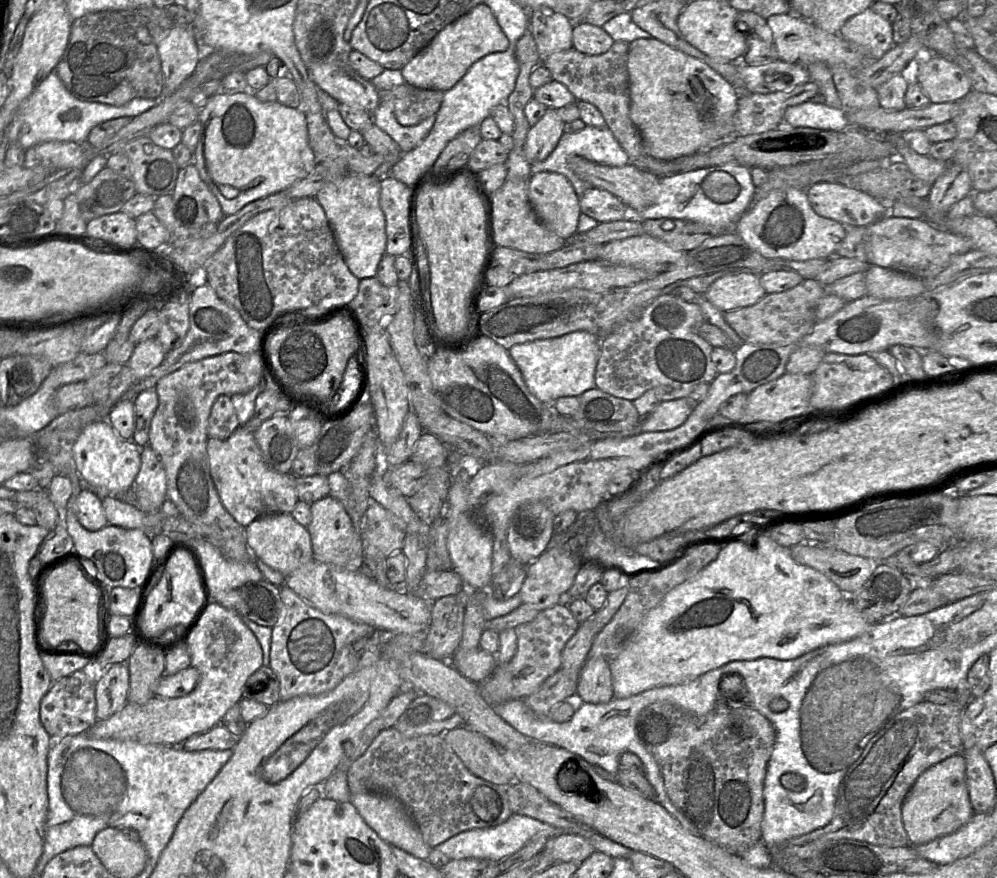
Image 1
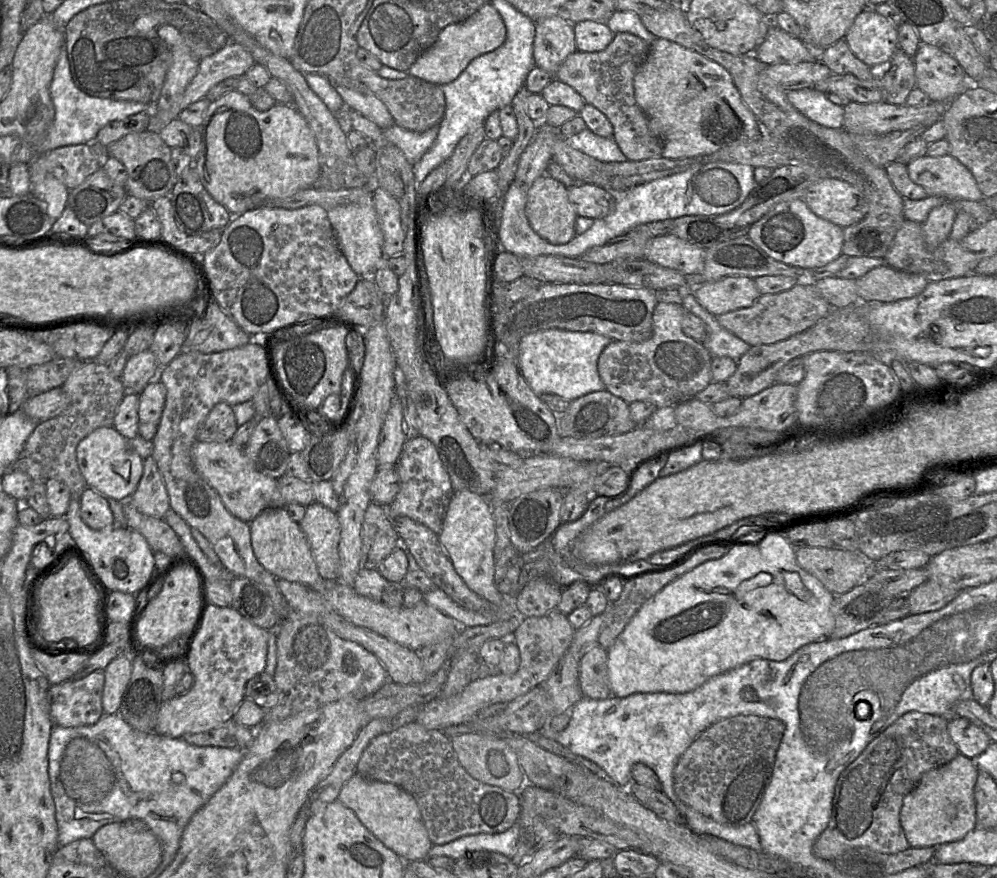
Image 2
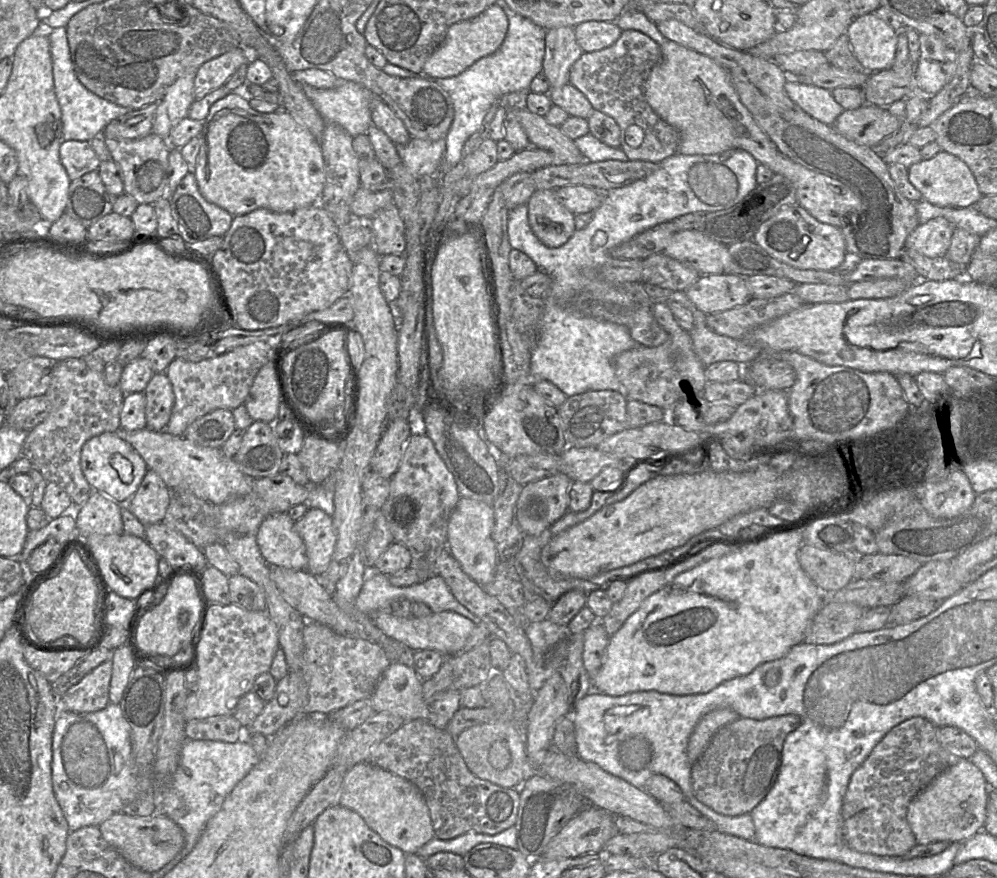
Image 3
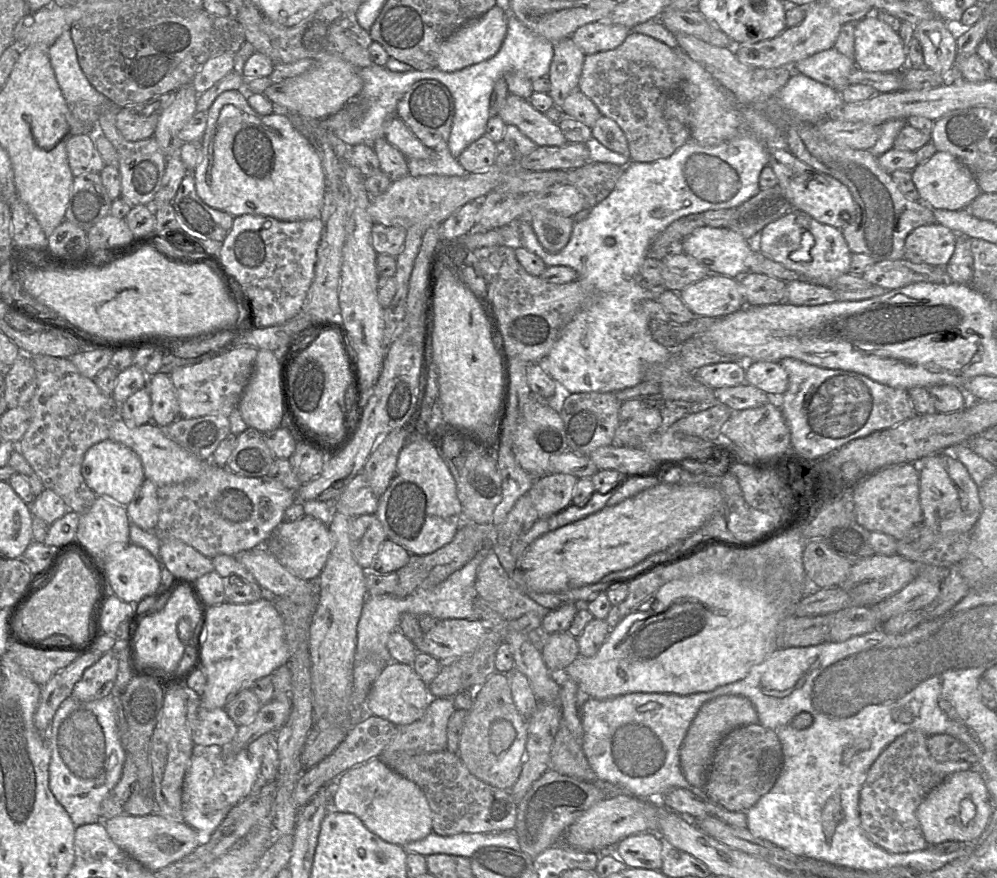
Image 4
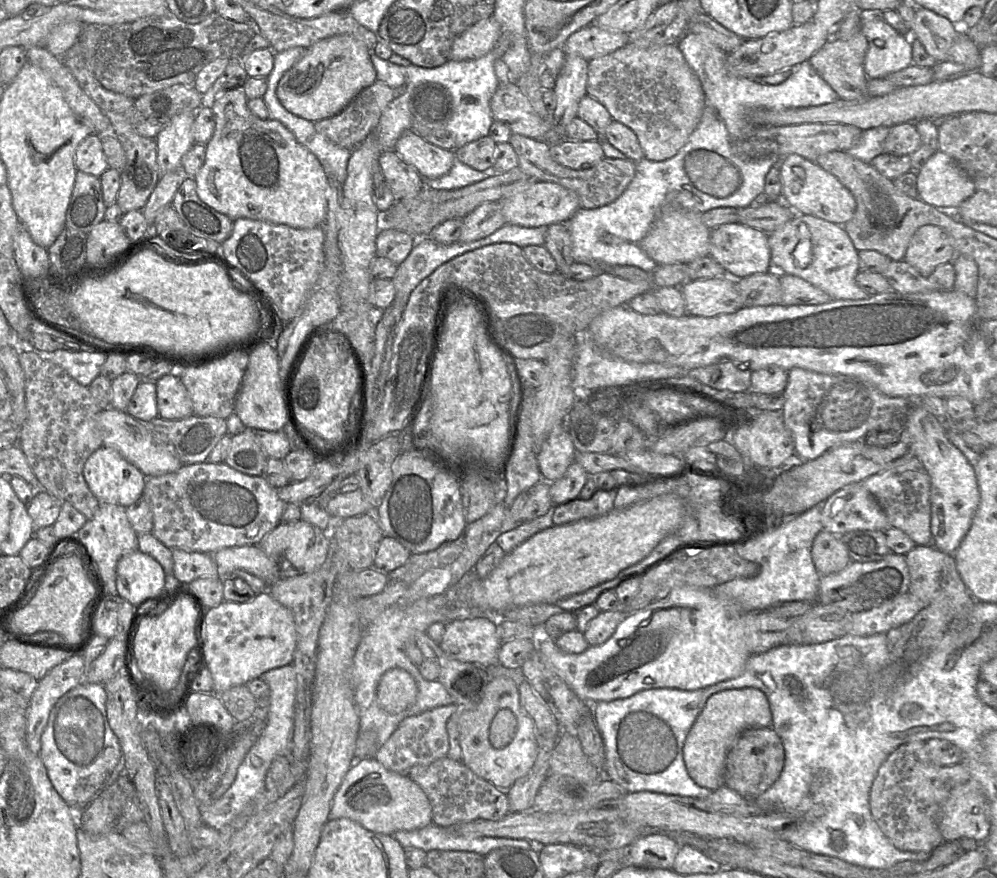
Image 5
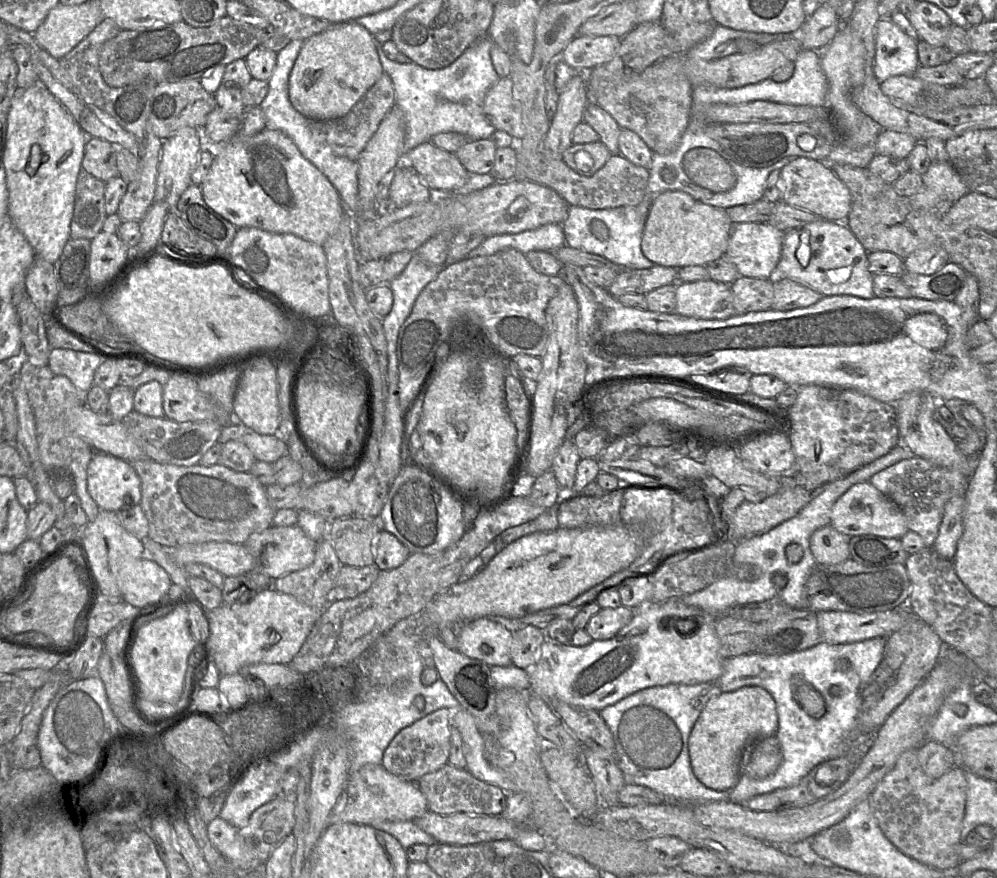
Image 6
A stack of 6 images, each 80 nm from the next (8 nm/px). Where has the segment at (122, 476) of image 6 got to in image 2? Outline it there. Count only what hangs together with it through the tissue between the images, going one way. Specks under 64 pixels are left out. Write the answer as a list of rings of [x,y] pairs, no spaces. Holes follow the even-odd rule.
[[[113,427],[97,428],[82,439],[76,448],[76,460],[87,485],[117,501],[132,496],[143,474],[143,459]]]

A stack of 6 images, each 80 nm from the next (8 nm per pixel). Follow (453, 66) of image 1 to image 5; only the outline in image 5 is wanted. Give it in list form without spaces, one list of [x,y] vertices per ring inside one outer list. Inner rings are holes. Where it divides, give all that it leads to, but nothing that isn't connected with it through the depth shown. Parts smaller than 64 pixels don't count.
[[[493,16],[482,19],[454,40],[449,60],[463,61],[480,58],[496,47],[502,34],[500,24]]]

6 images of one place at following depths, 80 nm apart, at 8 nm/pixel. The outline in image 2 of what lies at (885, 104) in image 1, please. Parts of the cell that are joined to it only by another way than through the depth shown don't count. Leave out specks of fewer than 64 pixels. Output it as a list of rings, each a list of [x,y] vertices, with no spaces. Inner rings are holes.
[[[899,47],[890,60],[889,70],[882,76],[886,92],[885,102],[904,105],[909,93],[916,87],[914,61]]]

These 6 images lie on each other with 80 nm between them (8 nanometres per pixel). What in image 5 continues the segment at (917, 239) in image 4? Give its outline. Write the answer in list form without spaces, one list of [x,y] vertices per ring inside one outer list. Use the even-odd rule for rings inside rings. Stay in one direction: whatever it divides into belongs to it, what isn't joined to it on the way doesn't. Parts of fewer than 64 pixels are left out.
[[[926,225],[911,238],[904,260],[928,276],[939,265],[952,262],[954,258],[954,247],[945,232],[939,227]]]

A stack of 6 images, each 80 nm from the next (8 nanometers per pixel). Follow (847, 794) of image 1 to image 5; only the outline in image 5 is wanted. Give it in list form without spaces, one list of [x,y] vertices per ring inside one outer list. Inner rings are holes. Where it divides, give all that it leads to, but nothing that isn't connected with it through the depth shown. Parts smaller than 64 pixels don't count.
[[[925,742],[902,744],[881,765],[870,790],[870,810],[882,833],[899,850],[932,851],[945,841],[938,827],[941,807],[951,791],[970,779],[964,762],[936,766],[928,758]]]

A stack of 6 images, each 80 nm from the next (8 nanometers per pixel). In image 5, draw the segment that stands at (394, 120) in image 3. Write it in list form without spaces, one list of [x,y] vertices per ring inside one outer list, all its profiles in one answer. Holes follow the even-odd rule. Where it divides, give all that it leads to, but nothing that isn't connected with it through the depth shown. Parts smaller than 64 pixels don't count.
[[[411,129],[403,132],[394,149],[406,163],[427,180],[434,180],[447,174],[456,159],[454,151],[427,142]]]

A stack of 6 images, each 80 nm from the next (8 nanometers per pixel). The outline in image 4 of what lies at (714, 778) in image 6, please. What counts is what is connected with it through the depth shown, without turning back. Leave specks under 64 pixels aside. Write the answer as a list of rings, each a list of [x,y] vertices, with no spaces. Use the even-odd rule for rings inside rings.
[[[725,695],[706,703],[693,720],[680,749],[681,769],[687,781],[693,786],[704,788],[719,742],[737,727],[760,724],[758,720],[755,707],[743,696]]]

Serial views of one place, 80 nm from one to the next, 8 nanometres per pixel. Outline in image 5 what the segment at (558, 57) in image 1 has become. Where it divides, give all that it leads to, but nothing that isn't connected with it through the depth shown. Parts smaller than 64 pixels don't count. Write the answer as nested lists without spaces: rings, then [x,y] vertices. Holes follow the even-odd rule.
[[[627,43],[610,54],[590,60],[587,94],[598,100],[614,120],[625,124],[636,134],[644,157],[652,161],[669,159],[684,146],[698,125],[705,107],[701,84],[677,45],[639,48]]]

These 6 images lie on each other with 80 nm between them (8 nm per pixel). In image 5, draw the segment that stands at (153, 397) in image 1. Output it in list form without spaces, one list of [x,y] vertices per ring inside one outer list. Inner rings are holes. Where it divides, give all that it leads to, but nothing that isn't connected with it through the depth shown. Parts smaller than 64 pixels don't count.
[[[164,375],[156,382],[158,416],[180,420],[194,415],[191,397],[178,376]]]

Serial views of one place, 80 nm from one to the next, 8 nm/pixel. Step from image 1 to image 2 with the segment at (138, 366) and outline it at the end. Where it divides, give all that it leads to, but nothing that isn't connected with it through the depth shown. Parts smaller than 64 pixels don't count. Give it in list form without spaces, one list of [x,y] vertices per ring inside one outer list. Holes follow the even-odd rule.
[[[150,349],[128,358],[121,374],[125,393],[139,394],[151,381],[157,368],[157,361]]]

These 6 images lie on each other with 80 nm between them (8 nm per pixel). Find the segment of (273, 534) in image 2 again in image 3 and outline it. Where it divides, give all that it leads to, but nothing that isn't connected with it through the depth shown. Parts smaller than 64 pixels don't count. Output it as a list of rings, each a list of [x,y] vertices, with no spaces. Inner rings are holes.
[[[288,513],[266,517],[256,532],[256,542],[268,565],[306,570],[305,545]]]

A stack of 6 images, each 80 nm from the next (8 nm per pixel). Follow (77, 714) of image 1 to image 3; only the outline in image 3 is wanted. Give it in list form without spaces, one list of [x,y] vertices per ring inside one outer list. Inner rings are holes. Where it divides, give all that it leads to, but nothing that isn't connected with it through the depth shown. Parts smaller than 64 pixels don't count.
[[[107,660],[73,685],[58,701],[58,714],[65,710],[89,713],[104,709],[109,703],[112,662]]]

